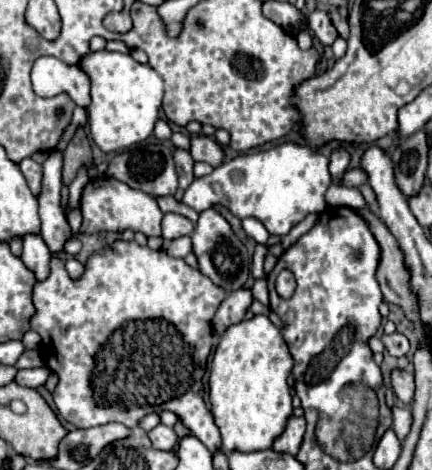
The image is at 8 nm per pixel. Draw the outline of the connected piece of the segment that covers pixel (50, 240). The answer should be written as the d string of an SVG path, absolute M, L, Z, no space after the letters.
M52 151L44 161L44 181L42 193L38 195L40 203L40 221L42 221L42 239L52 253L64 251L64 243L70 237L76 237L66 223L64 211L60 207L60 189L62 189L62 153Z

